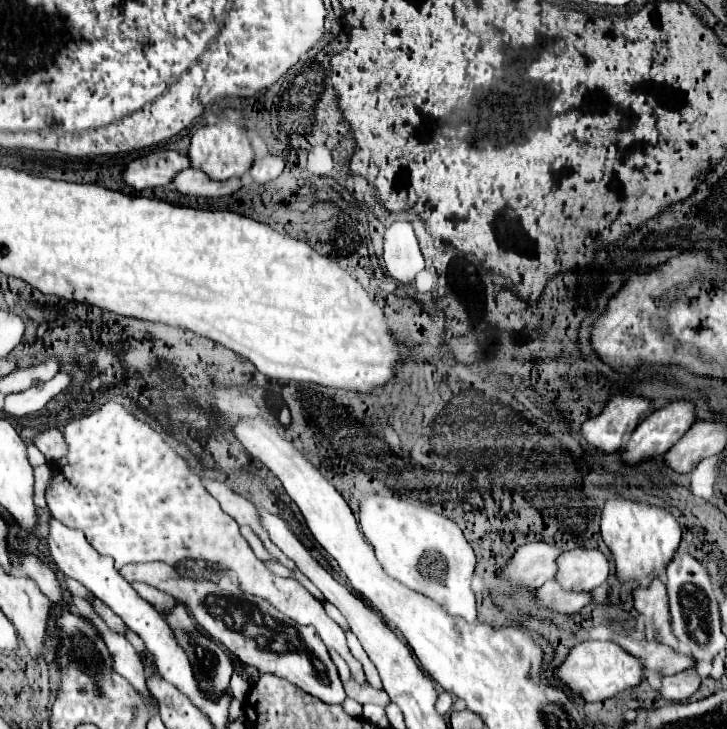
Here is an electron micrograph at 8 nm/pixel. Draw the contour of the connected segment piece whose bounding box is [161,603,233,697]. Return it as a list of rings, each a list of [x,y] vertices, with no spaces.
[[[175,603],[169,611],[161,611],[161,615],[165,617],[167,625],[171,627],[177,643],[181,645],[181,649],[185,649],[187,657],[189,657],[189,663],[193,667],[193,677],[197,681],[197,687],[203,691],[203,693],[209,693],[209,697],[221,697],[221,693],[231,693],[231,687],[229,687],[229,679],[231,679],[231,673],[233,673],[233,661],[231,657],[225,653],[223,645],[219,641],[213,641],[211,637],[203,635],[189,609],[185,609],[185,605],[181,603]]]

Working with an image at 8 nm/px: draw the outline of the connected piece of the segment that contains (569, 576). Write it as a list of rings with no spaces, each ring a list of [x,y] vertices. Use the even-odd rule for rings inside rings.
[[[575,549],[559,559],[557,581],[571,591],[591,591],[609,577],[611,563],[599,549]]]

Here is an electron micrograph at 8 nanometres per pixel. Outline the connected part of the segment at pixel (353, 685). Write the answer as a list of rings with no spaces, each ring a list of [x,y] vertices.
[[[349,677],[347,681],[343,681],[343,687],[345,687],[349,697],[353,697],[355,701],[359,701],[363,705],[365,703],[375,703],[381,707],[389,705],[389,695],[381,689],[373,689],[367,679],[365,679],[365,683],[357,683],[353,677]]]

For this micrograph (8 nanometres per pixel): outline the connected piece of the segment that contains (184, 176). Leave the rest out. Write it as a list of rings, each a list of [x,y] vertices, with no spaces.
[[[185,169],[173,179],[171,187],[179,193],[195,197],[223,197],[239,191],[243,187],[243,181],[239,177],[231,177],[229,181],[213,181],[197,169]]]

